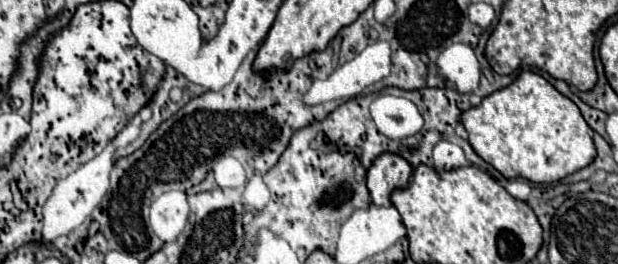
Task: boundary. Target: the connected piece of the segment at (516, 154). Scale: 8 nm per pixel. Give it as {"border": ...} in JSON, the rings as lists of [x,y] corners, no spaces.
{"border":[[[531,70],[521,72],[521,76],[511,86],[483,98],[479,108],[469,108],[463,112],[461,122],[469,132],[469,144],[473,150],[505,178],[525,178],[535,184],[549,184],[589,166],[597,156],[589,126],[583,120],[579,108],[561,92],[557,92],[543,76]]]}

